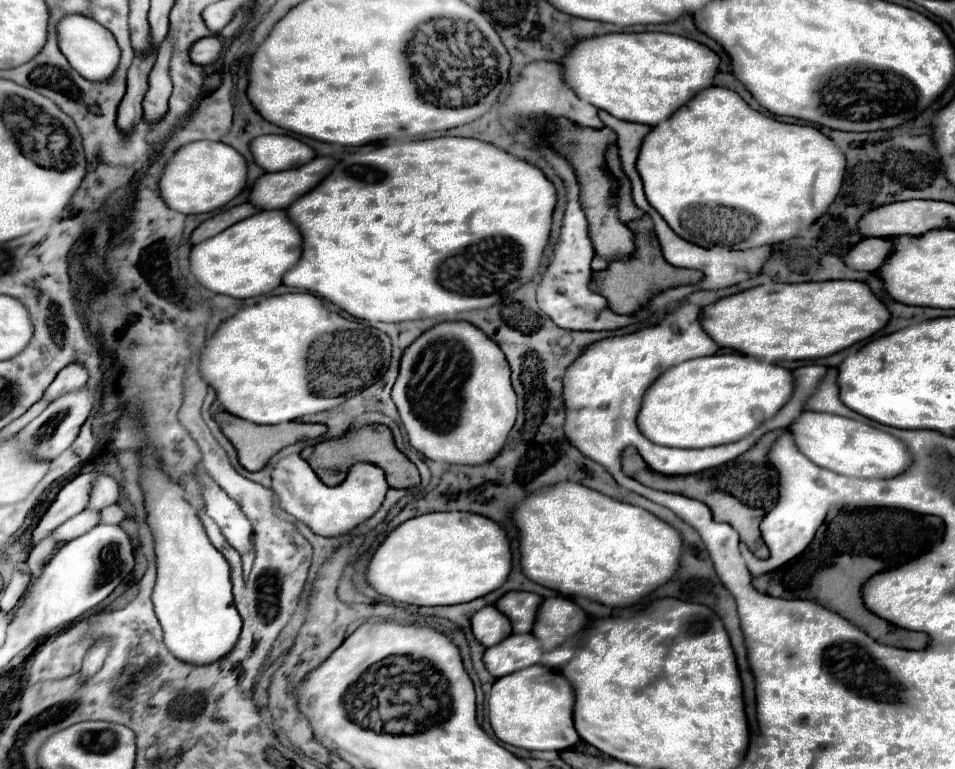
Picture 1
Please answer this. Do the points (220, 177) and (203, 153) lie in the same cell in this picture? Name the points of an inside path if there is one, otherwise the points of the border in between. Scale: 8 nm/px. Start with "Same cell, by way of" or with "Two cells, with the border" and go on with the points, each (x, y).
Same cell, by way of (210, 168)

